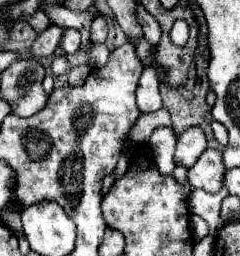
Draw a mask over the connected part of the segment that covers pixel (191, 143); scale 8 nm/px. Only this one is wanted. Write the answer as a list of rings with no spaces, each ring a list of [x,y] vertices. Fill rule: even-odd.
[[[189,127],[183,131],[177,139],[177,151],[175,161],[183,167],[193,167],[195,161],[201,157],[201,153],[207,149],[207,137],[199,127]]]

